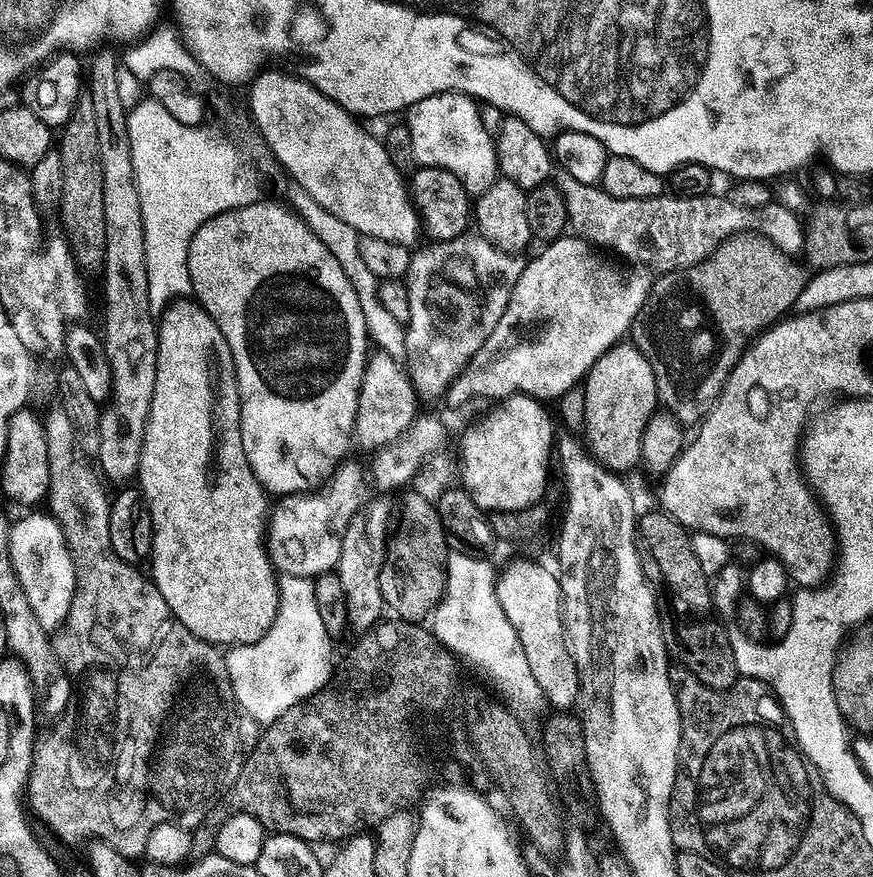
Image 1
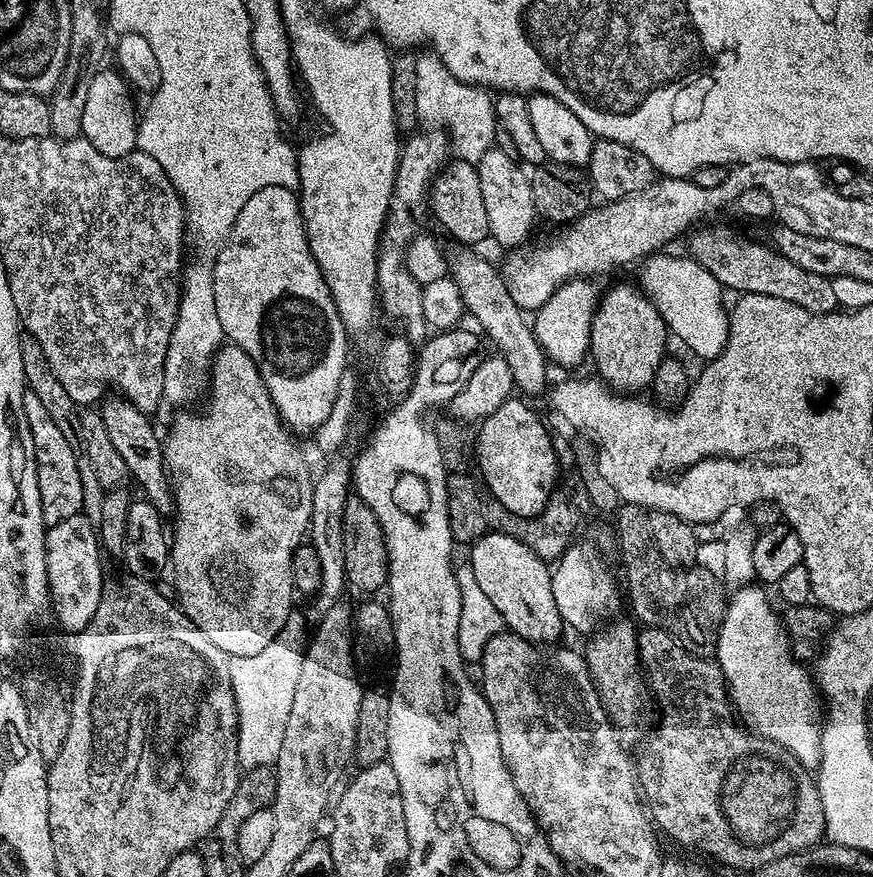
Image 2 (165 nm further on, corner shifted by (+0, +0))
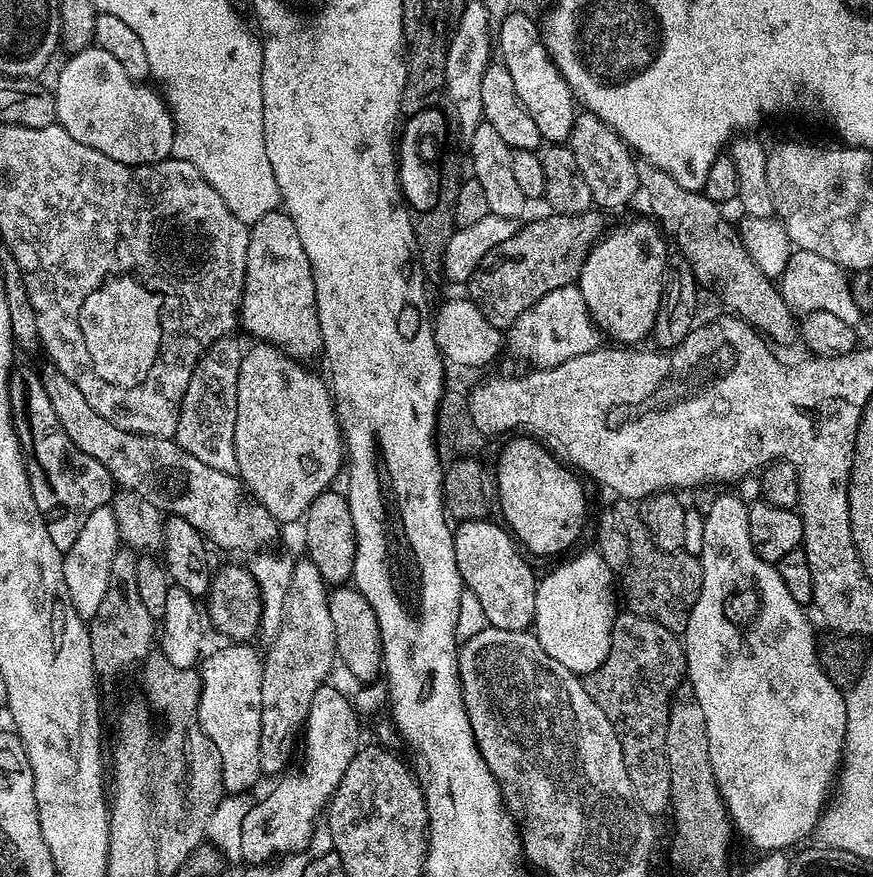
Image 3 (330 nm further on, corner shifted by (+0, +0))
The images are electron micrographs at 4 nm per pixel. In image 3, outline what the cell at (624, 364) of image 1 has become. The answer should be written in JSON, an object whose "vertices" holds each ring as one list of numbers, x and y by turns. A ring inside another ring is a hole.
{"vertices":[[640,220,637,224,628,226,599,243,589,252,586,262,580,271,578,281,582,297,586,300,588,312,595,321,601,333,609,332,613,341,624,346,639,345,639,340,647,341,652,334,654,318,658,314,658,306,664,289,664,267,670,263,668,248,660,237,660,232,652,224]]}

